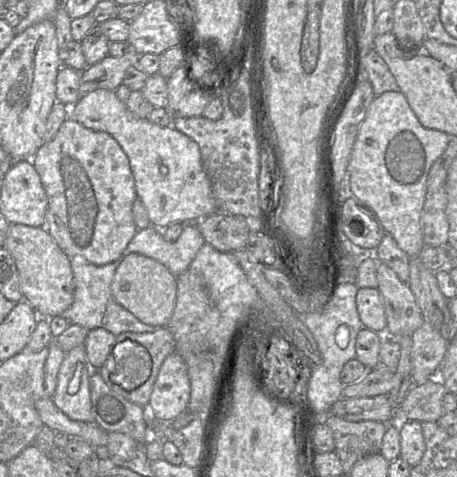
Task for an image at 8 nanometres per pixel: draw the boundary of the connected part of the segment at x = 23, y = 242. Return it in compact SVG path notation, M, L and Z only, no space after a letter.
M10 224L3 247L9 251L15 262L24 301L27 301L40 317L59 316L70 307L74 298L74 279L70 257L60 249L45 227Z

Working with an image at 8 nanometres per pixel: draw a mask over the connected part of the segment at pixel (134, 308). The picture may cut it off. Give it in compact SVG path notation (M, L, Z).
M131 253L118 266L111 284L111 292L115 301L141 322L164 327L168 325L175 308L177 277L156 259Z

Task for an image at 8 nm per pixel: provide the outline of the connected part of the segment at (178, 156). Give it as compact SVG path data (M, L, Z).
M97 89L82 96L70 108L70 116L84 127L110 134L127 155L137 196L144 203L152 226L164 229L172 223L190 223L218 211L210 180L204 170L198 144L173 126L160 127L134 116L115 91Z

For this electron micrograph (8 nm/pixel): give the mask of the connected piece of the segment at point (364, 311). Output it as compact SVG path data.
M359 288L356 305L364 327L384 334L387 328L385 308L378 288Z

